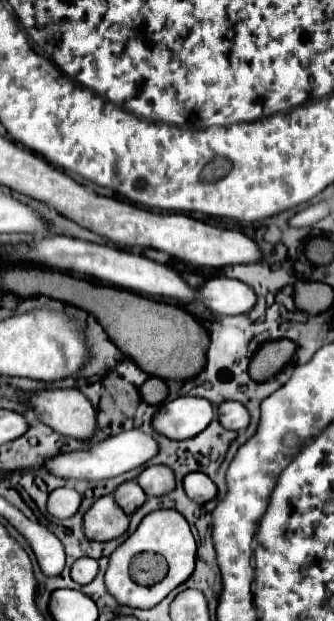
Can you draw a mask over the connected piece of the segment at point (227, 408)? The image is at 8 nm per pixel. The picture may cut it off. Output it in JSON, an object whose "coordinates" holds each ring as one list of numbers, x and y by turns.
{"coordinates":[[224,401,218,405,218,421,226,429,244,429,250,423,248,409,238,401]]}

